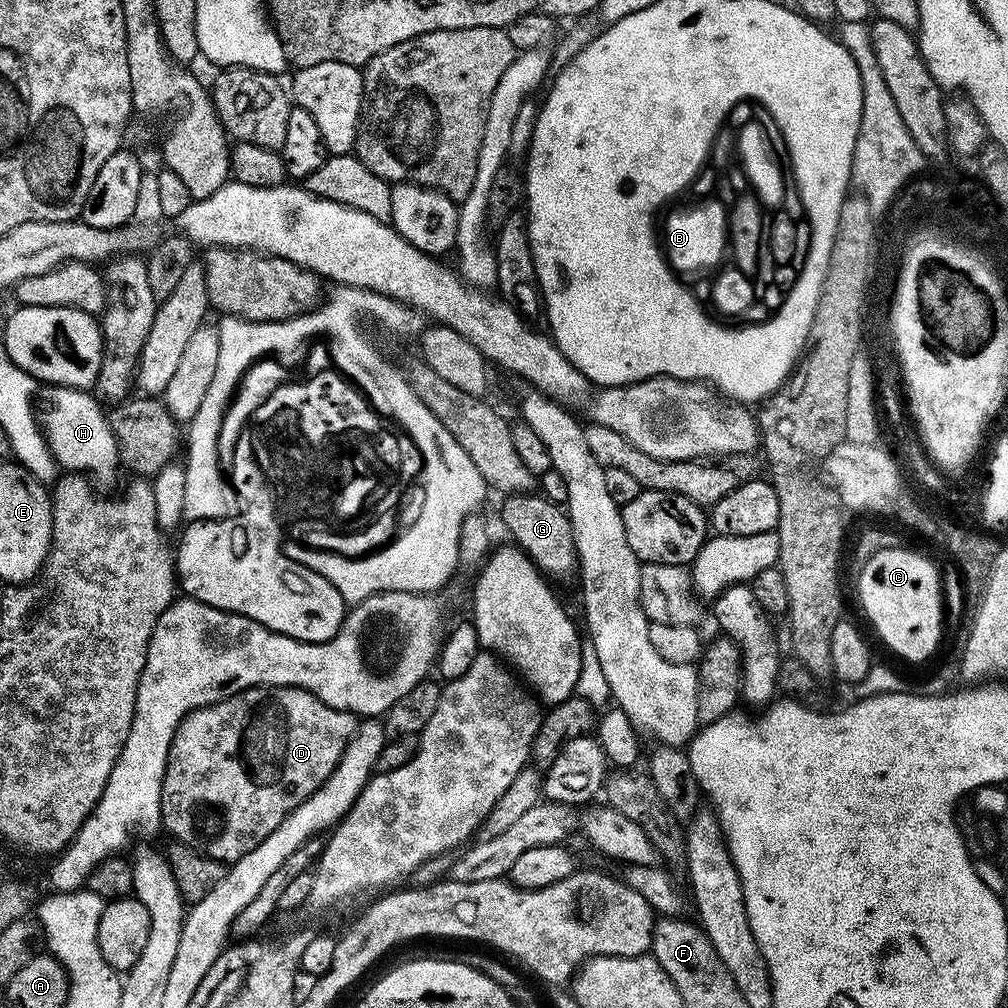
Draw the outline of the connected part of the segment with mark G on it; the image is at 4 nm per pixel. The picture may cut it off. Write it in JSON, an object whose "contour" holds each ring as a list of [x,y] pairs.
{"contour":[[[517,492],[509,495],[500,508],[500,520],[512,531],[515,547],[521,548],[532,559],[545,577],[568,576],[577,571],[576,543],[572,537],[572,524],[561,505],[543,494]]]}

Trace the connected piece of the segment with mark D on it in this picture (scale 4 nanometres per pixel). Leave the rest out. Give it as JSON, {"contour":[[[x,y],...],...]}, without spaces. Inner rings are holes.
{"contour":[[[286,686],[247,688],[246,691],[220,700],[216,704],[210,704],[205,708],[198,708],[188,713],[178,726],[168,751],[168,761],[160,795],[160,823],[163,831],[168,831],[172,835],[173,841],[188,844],[196,852],[201,852],[203,856],[209,856],[215,860],[233,862],[242,858],[244,854],[250,854],[287,815],[290,815],[300,803],[310,798],[330,778],[331,772],[338,766],[347,744],[355,735],[357,725],[358,720],[353,713],[338,710],[334,706],[326,706],[326,702],[322,702],[317,696],[307,692],[305,688],[287,688]]]}

